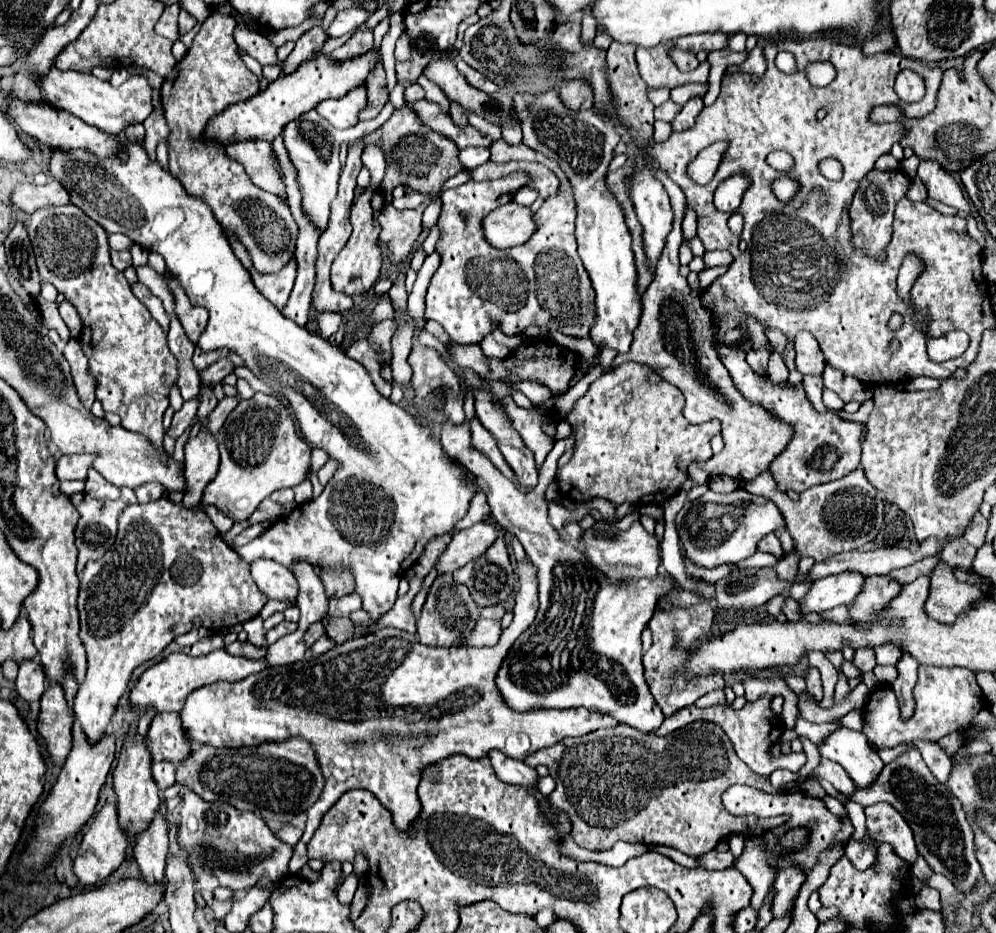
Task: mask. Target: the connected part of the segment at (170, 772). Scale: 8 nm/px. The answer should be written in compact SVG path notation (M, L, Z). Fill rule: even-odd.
M153 764L153 780L159 790L165 790L175 784L175 766L173 764Z

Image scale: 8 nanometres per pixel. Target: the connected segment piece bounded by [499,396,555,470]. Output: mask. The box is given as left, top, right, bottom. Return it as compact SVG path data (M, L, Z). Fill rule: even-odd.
M511 396L501 398L499 400L501 410L507 414L507 418L511 420L513 428L519 432L521 440L525 442L525 446L535 454L535 464L537 470L543 466L545 456L549 454L549 450L553 448L555 440L549 438L543 430L541 430L541 414L537 410L525 410L519 408Z

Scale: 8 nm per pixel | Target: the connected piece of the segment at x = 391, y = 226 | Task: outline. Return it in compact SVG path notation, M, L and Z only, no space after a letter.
M427 200L425 204L421 204L415 210L397 210L397 208L393 208L389 204L381 212L379 224L381 224L383 230L381 230L379 240L387 244L389 258L393 262L401 262L401 260L405 260L409 256L413 242L421 234L421 216L423 216L423 210L425 210L425 206L429 202L431 200Z

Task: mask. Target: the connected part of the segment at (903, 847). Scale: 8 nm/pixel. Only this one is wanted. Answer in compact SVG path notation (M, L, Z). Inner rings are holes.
M879 802L879 804L867 806L865 814L867 814L867 834L875 842L879 844L889 842L895 848L895 852L909 864L917 860L919 854L915 848L913 832L905 822L905 818L891 804Z

